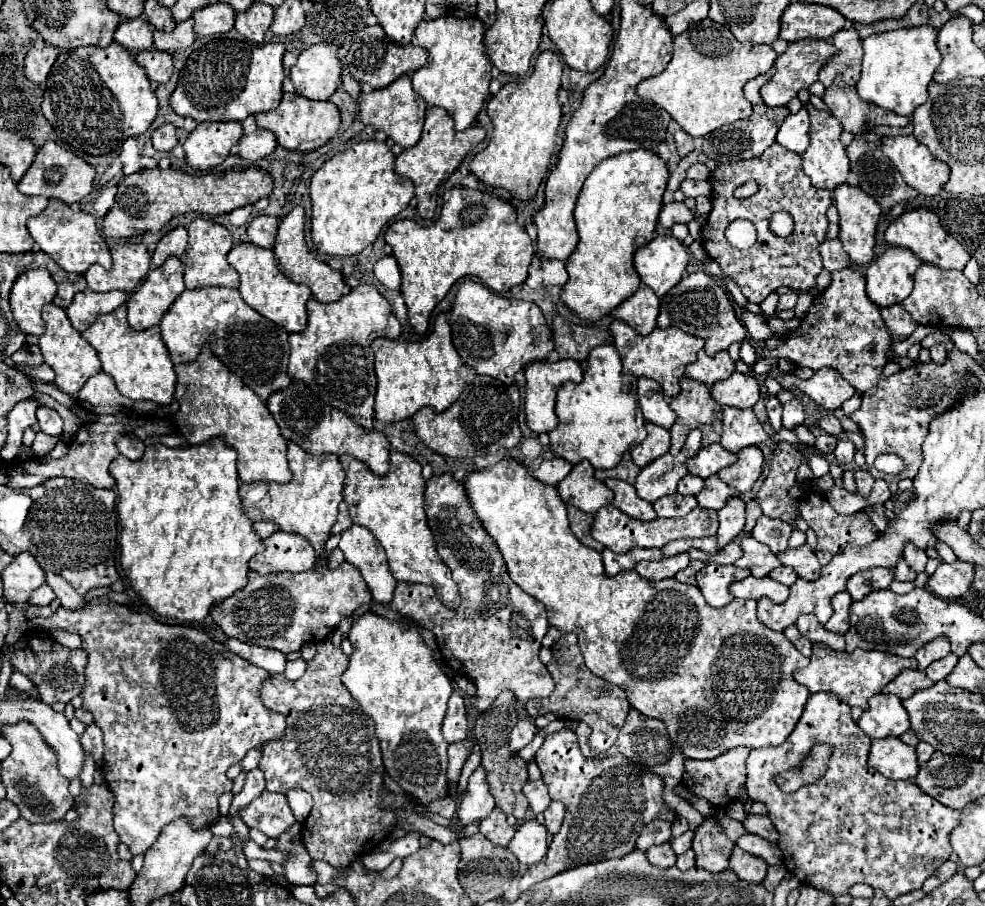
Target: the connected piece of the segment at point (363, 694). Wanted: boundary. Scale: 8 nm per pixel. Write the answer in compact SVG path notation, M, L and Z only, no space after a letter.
M368 612L350 628L350 642L354 654L350 666L342 674L342 682L352 698L362 706L376 724L380 738L384 768L390 778L414 798L414 802L428 806L432 800L448 796L446 778L446 740L442 738L442 720L446 704L452 694L452 682L432 658L432 650L424 644L420 632L412 624L402 630L398 622Z

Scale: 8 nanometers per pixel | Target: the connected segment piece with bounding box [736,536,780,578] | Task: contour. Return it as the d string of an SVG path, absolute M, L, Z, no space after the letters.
M744 536L742 542L742 558L736 560L738 568L748 568L754 578L764 578L770 570L780 566L780 560L776 554L768 550L768 546L762 546L752 536Z

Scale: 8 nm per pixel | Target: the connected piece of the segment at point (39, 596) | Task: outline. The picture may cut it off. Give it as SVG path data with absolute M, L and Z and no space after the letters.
M42 584L42 586L40 586L40 588L30 596L28 604L30 604L30 606L48 606L54 598L56 598L54 590L50 590L48 584Z

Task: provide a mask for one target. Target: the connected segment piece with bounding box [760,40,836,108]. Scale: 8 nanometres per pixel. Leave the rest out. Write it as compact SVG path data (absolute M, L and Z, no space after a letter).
M800 40L800 42L790 44L788 50L776 58L776 72L774 72L772 80L766 86L762 86L762 90L760 90L764 104L770 108L786 106L798 94L800 88L808 88L810 84L816 82L820 68L834 54L836 54L836 46L826 42L826 40Z

